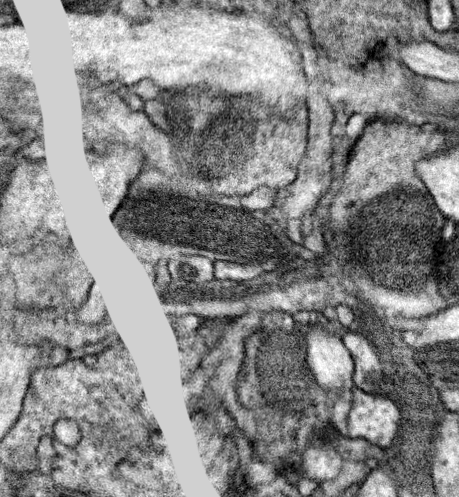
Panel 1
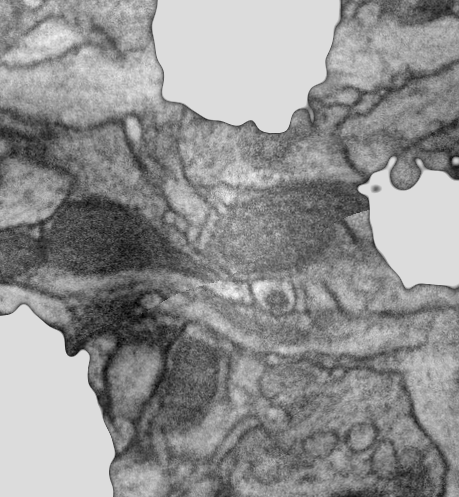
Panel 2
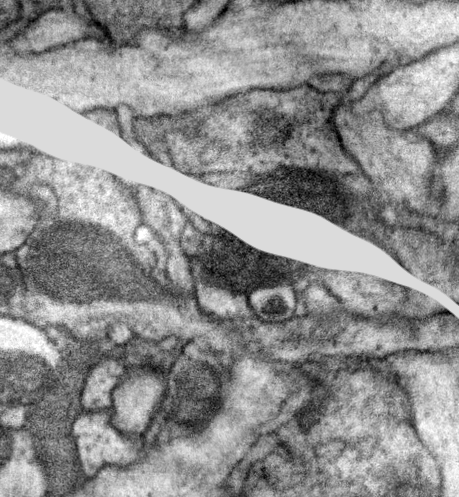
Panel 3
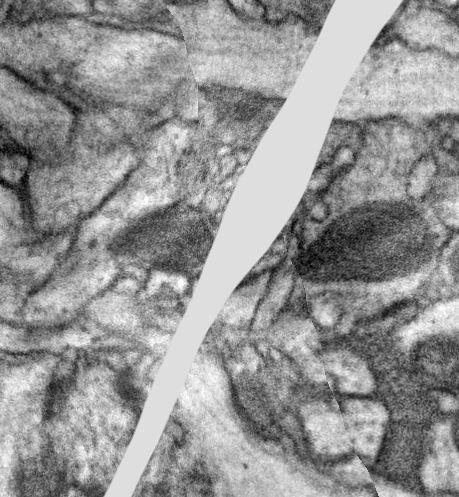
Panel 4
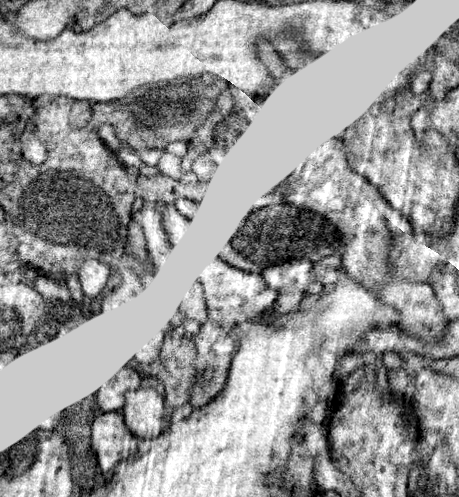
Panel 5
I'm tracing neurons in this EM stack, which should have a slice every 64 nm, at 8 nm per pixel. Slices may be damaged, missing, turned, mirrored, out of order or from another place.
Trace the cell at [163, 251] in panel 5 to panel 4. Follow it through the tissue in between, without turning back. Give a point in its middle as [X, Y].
[283, 278]

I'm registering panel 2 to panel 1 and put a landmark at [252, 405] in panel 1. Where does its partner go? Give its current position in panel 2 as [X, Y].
[211, 424]

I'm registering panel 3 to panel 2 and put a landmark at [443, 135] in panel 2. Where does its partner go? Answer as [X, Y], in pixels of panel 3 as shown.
[428, 126]

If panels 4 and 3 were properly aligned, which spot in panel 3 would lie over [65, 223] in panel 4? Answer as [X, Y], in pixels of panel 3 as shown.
[391, 189]

